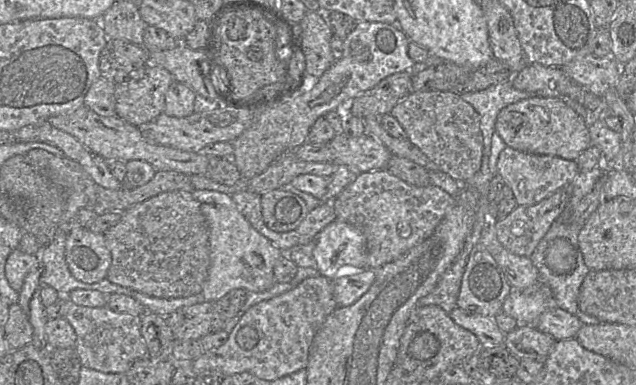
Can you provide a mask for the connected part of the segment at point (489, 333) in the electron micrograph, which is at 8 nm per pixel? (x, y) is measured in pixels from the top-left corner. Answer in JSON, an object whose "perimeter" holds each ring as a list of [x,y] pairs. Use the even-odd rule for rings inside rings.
{"perimeter":[[[461,308],[453,309],[449,316],[457,325],[473,333],[481,347],[504,346],[506,334],[498,328],[492,318],[465,312]]]}

